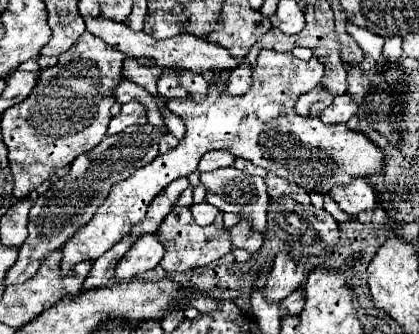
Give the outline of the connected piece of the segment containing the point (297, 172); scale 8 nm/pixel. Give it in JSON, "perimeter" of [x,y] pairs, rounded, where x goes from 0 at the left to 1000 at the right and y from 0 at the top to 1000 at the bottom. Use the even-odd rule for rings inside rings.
{"perimeter":[[[625,150],[606,204],[601,204],[601,263],[578,281],[578,287],[549,287],[539,269],[539,251],[525,251],[525,228],[496,257],[496,281],[487,305],[468,305],[458,293],[411,293],[401,299],[401,329],[425,341],[439,371],[444,371],[444,413],[425,431],[425,443],[372,467],[372,479],[363,479],[363,491],[325,509],[315,527],[305,527],[301,539],[282,545],[267,557],[258,593],[248,599],[248,611],[229,629],[224,653],[196,677],[153,737],[148,737],[148,784],[143,784],[143,820],[158,826],[158,814],[167,814],[181,790],[191,784],[220,784],[234,766],[243,766],[248,754],[258,754],[282,719],[291,719],[291,707],[301,707],[310,695],[310,683],[320,671],[329,671],[334,659],[344,659],[348,629],[358,617],[358,605],[368,599],[368,587],[377,587],[377,575],[387,575],[406,545],[434,533],[434,527],[453,527],[477,485],[477,467],[501,455],[501,449],[544,449],[558,467],[573,467],[582,479],[597,479],[601,491],[630,503],[630,509],[649,509],[663,527],[697,539],[702,551],[716,551],[716,563],[726,563],[730,575],[764,575],[764,581],[783,581],[783,569],[802,551],[831,551],[840,533],[869,533],[878,521],[893,521],[912,503],[916,491],[916,455],[893,437],[869,401],[831,389],[826,371],[773,371],[764,353],[721,353],[702,335],[702,311],[711,293],[745,269],[764,246],[773,225],[768,192],[745,174],[740,186],[711,180],[702,174],[692,156],[673,162],[673,156],[654,156],[654,150]]]}

